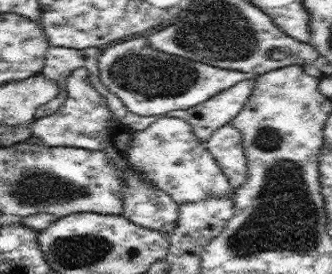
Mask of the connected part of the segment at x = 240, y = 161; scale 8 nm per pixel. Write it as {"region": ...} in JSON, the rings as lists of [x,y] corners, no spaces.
{"region":[[[232,121],[213,132],[205,147],[219,163],[219,169],[229,179],[234,191],[247,182],[248,172],[241,133],[232,125]]]}

